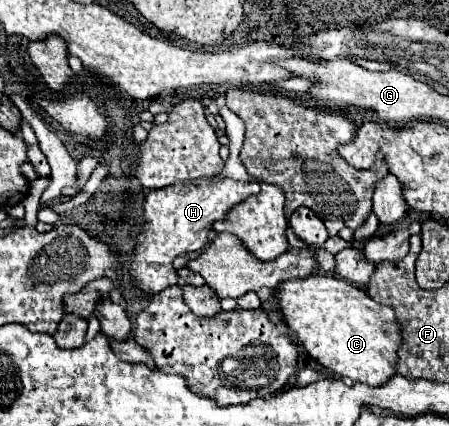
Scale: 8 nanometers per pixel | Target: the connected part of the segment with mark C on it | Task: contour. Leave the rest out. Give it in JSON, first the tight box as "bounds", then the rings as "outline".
{"bounds":[278,275,402,385],"outline":[[[312,275],[278,285],[278,301],[286,323],[296,331],[312,359],[354,383],[382,385],[396,375],[402,331],[392,307],[376,303],[366,291],[332,275]]]}

